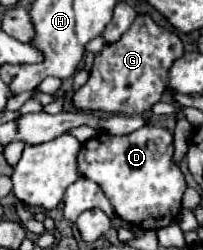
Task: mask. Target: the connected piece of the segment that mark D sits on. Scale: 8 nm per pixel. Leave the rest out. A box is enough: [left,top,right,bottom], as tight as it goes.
[79,126,187,230]

